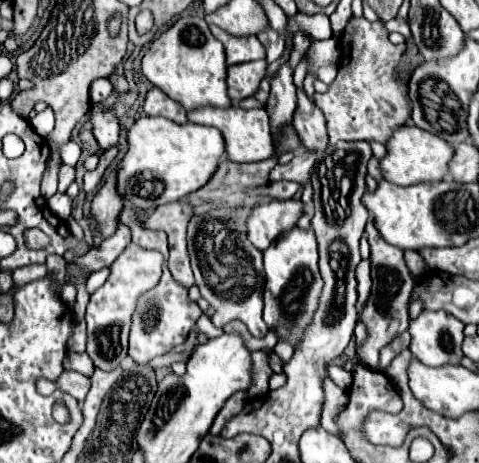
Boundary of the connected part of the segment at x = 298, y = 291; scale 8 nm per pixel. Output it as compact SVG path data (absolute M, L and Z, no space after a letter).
M298 226L284 232L274 242L274 246L264 250L264 272L264 322L278 332L278 338L286 338L296 346L304 328L312 320L322 290L314 232L302 230Z

